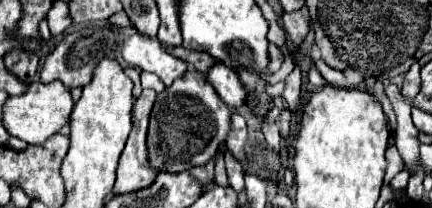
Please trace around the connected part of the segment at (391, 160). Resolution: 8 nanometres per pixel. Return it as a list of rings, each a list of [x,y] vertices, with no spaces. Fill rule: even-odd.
[[[394,144],[390,145],[386,150],[386,160],[387,167],[385,170],[385,175],[383,179],[384,184],[388,184],[402,168],[404,168],[404,160],[402,160],[402,156],[400,156],[400,152],[398,152],[398,148]]]

